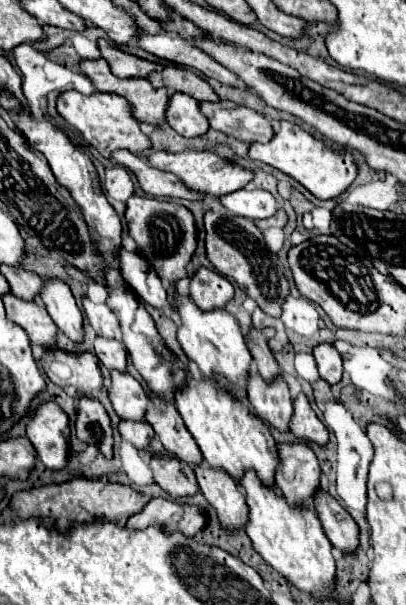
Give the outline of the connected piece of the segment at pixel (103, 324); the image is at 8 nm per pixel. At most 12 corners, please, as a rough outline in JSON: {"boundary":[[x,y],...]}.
{"boundary":[[84,296],[84,312],[98,336],[122,341],[108,304]]}

